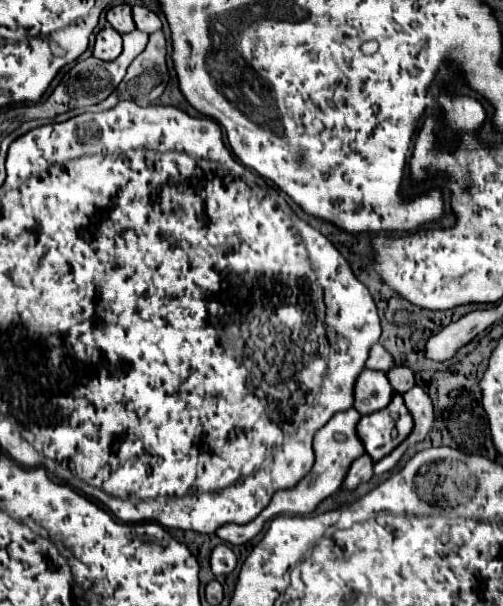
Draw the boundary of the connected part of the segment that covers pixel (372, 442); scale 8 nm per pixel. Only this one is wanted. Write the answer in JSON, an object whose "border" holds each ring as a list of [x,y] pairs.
{"border":[[[399,393],[393,395],[391,403],[385,409],[361,417],[357,423],[357,433],[373,461],[389,455],[401,441],[407,439],[411,429],[413,417]]]}

